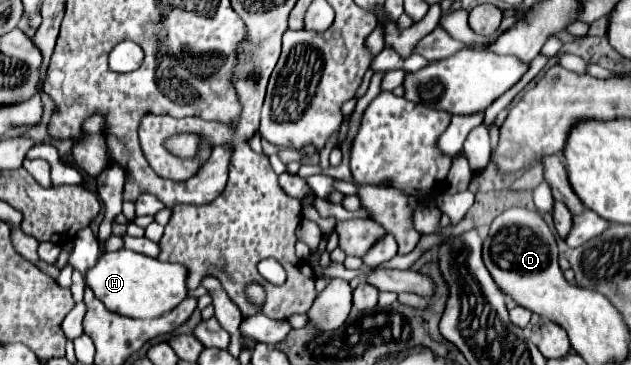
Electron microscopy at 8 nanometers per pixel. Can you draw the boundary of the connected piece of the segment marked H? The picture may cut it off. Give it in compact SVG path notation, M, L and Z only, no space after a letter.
M128 249L102 253L98 263L86 271L86 287L94 291L94 295L106 305L108 311L136 319L164 315L166 311L172 311L182 299L186 299L188 293L186 269L182 269L178 263L162 263Z

